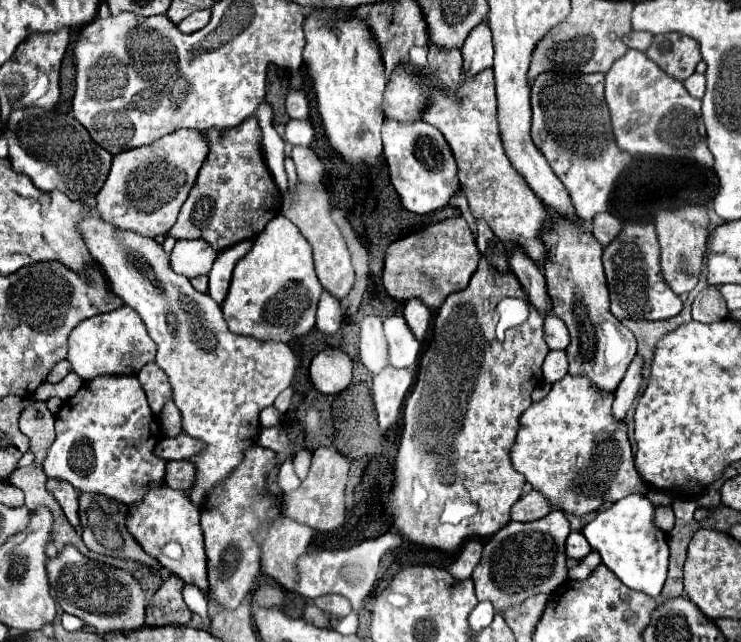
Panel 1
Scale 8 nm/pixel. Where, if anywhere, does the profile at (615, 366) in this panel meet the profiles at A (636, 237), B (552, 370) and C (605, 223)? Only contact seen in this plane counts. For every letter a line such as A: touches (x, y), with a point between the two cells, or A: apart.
A: touches (607, 287)
B: touches (568, 361)
C: touches (595, 237)

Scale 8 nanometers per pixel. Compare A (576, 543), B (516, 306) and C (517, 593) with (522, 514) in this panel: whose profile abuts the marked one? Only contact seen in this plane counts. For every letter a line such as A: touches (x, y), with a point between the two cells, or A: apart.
A: apart
B: touches (513, 505)
C: touches (533, 520)

